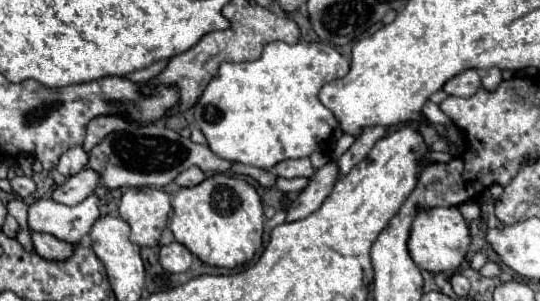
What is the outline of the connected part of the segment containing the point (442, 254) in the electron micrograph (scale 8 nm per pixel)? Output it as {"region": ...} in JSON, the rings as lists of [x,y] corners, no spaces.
{"region":[[[431,207],[421,211],[413,223],[409,233],[409,255],[419,269],[439,273],[439,271],[455,271],[467,255],[469,249],[469,229],[457,207]]]}

